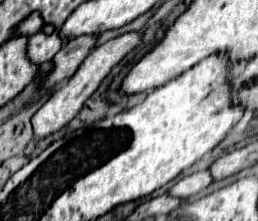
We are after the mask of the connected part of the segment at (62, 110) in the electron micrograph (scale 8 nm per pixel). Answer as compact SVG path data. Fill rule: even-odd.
M142 30L126 32L126 34L118 36L118 38L112 38L112 40L104 42L102 46L98 46L98 48L86 58L86 62L82 62L82 66L78 68L78 72L76 72L60 90L56 90L56 92L48 98L48 102L32 116L34 136L40 140L40 138L46 138L46 136L58 132L60 128L64 128L64 126L80 112L80 108L84 106L84 102L98 90L98 86L100 86L102 80L110 74L110 70L112 70L132 48L136 48L136 46L142 42L142 34L144 34Z

